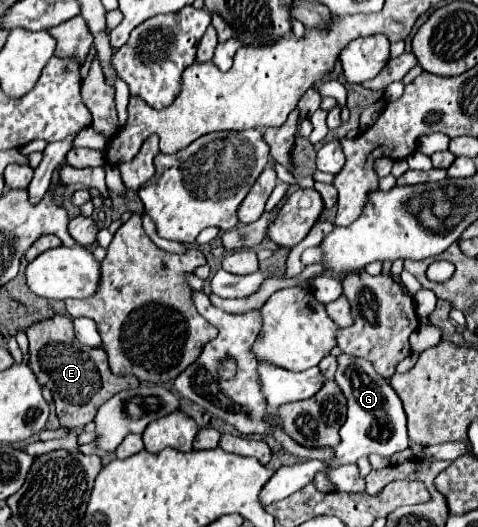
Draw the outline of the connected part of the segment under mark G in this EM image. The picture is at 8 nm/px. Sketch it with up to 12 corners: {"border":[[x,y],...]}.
{"border":[[340,354],[338,464],[410,446],[406,414],[368,360]]}

